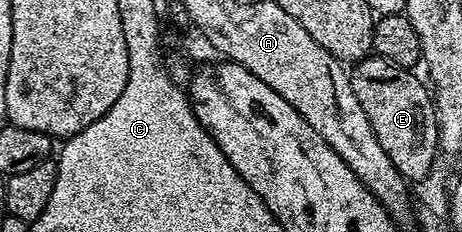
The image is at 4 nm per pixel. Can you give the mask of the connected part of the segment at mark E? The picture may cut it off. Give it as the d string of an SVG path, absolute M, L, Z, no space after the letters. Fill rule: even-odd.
M370 56L352 67L349 83L391 164L410 183L418 184L434 173L433 161L439 157L439 149L434 95L413 73L412 69L391 64L385 58Z

